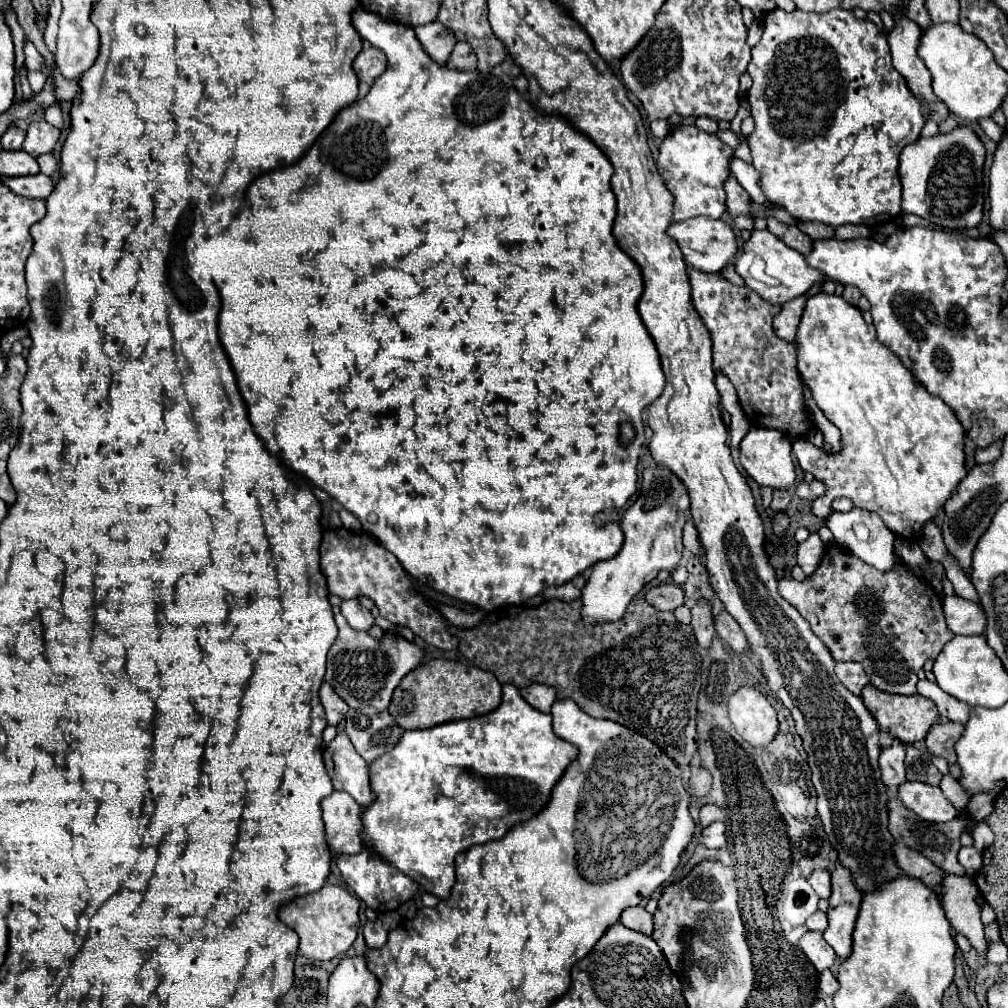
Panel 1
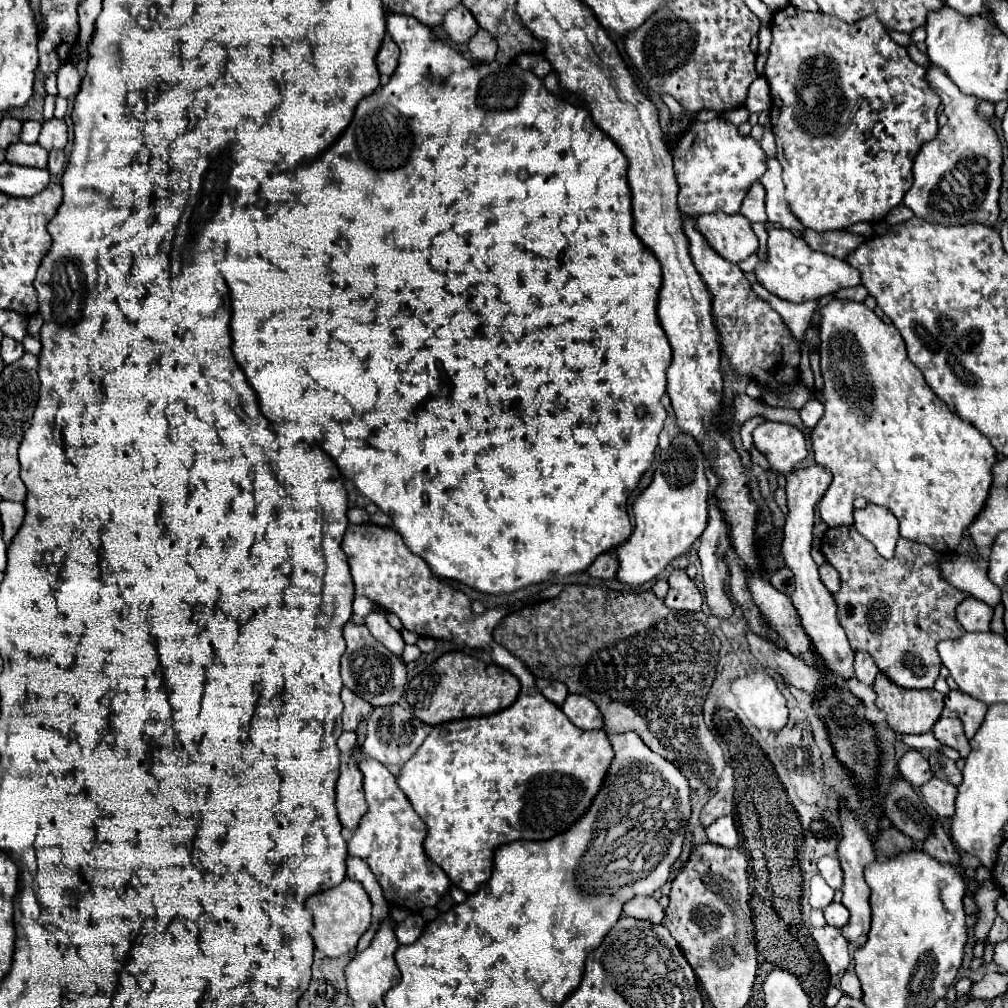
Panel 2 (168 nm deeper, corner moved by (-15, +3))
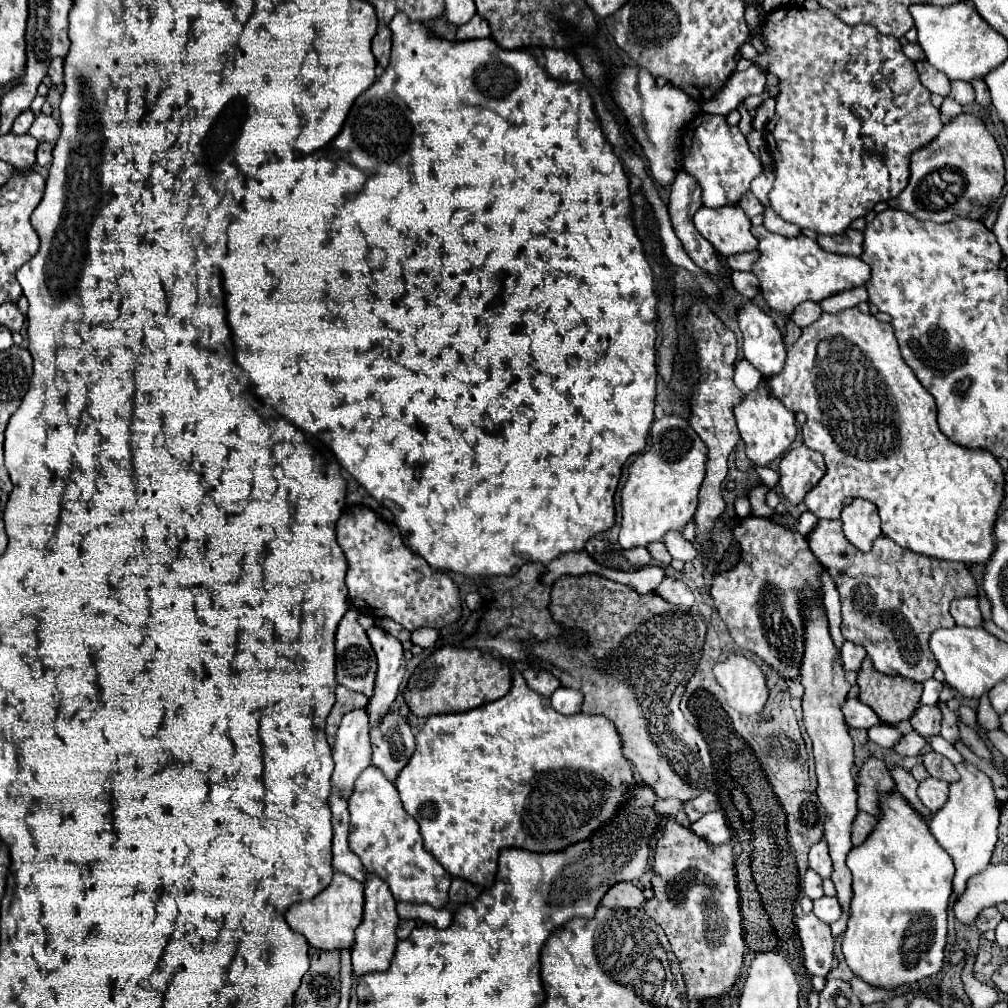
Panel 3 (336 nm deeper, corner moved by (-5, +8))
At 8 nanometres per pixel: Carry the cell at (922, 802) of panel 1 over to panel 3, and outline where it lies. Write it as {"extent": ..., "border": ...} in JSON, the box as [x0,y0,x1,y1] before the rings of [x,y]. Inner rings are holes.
{"extent":[918,778,948,814],"border":[[[926,778],[920,782],[918,786],[918,798],[924,802],[924,806],[934,814],[936,810],[940,810],[946,800],[948,800],[948,782],[944,780],[936,780],[936,778]]]}

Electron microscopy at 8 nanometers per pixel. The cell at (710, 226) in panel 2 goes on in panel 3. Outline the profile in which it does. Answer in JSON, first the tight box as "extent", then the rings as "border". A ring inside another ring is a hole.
{"extent":[694,206,758,256],"border":[[[702,206],[694,214],[694,224],[698,232],[724,256],[752,252],[758,240],[752,236],[750,218],[740,206],[726,208],[706,208]]]}

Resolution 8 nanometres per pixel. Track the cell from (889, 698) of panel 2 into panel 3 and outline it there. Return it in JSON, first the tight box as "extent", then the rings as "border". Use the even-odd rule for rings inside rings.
{"extent":[858,656,922,724],"border":[[[868,656],[858,670],[858,686],[858,700],[868,704],[878,718],[888,724],[908,720],[922,696],[922,684],[902,676],[884,676],[876,672]]]}

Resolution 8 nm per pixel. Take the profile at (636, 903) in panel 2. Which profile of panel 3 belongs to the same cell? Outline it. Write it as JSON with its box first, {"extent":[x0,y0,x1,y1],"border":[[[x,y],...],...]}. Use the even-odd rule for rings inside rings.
{"extent":[600,882,644,908],"border":[[[618,882],[604,894],[600,904],[608,908],[640,908],[644,904],[644,894],[632,882]]]}

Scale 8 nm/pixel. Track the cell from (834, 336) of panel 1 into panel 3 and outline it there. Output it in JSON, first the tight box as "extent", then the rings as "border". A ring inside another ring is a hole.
{"extent":[766,308,1004,566],"border":[[[848,308],[848,310],[842,310],[838,314],[822,314],[814,324],[802,328],[802,336],[788,348],[788,356],[786,356],[784,370],[780,374],[768,378],[766,382],[770,384],[772,394],[784,406],[788,406],[788,410],[792,410],[792,412],[804,412],[808,416],[806,424],[802,426],[804,444],[808,448],[812,448],[812,450],[822,452],[822,456],[826,460],[826,468],[828,470],[824,474],[824,478],[804,498],[806,508],[816,518],[836,520],[836,518],[840,518],[842,502],[846,498],[866,498],[866,500],[874,502],[876,508],[878,508],[878,512],[880,512],[880,518],[882,518],[882,534],[888,536],[890,540],[894,540],[898,546],[902,546],[906,550],[912,550],[914,554],[922,554],[922,556],[934,558],[934,560],[962,562],[966,566],[970,566],[970,564],[986,564],[990,560],[990,556],[994,552],[992,524],[996,522],[996,516],[998,516],[1000,506],[1002,506],[1002,500],[1004,500],[1004,470],[1000,468],[998,460],[994,456],[990,456],[990,452],[962,448],[962,446],[958,446],[954,442],[948,442],[948,438],[940,432],[940,428],[936,424],[936,402],[934,402],[934,396],[930,396],[928,390],[920,386],[918,378],[912,374],[910,366],[906,366],[904,358],[900,356],[900,350],[898,350],[898,342],[896,342],[892,324],[878,322],[872,314],[862,314],[858,308]]]}

